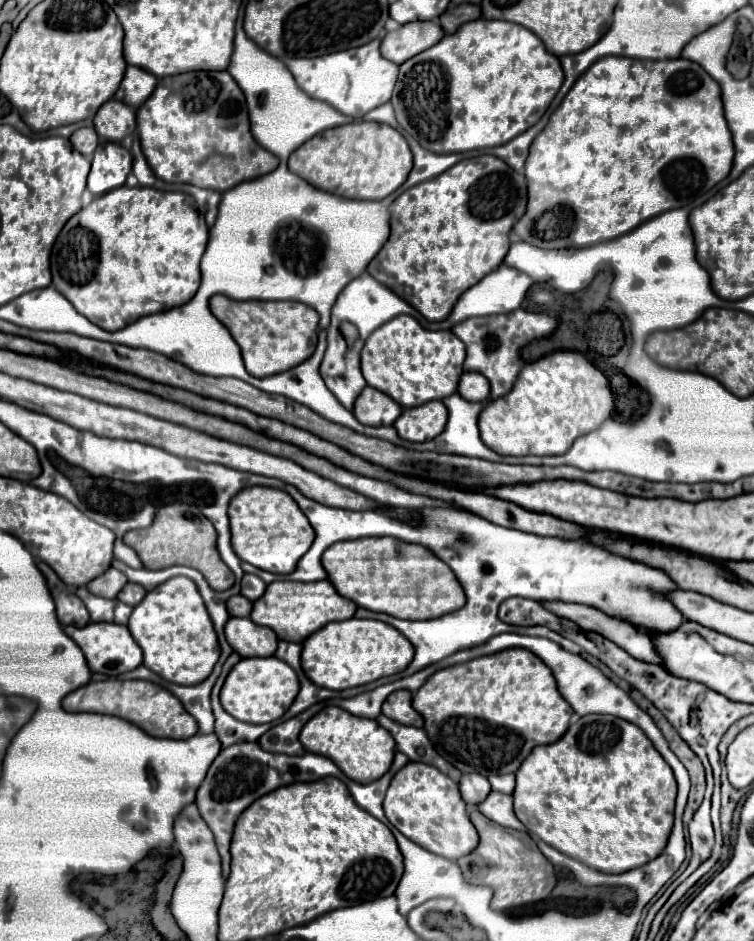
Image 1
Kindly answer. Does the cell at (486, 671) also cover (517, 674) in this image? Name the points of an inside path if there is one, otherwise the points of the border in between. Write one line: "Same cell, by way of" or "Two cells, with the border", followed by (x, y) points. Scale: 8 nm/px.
Same cell, by way of (502, 672), (509, 669)

